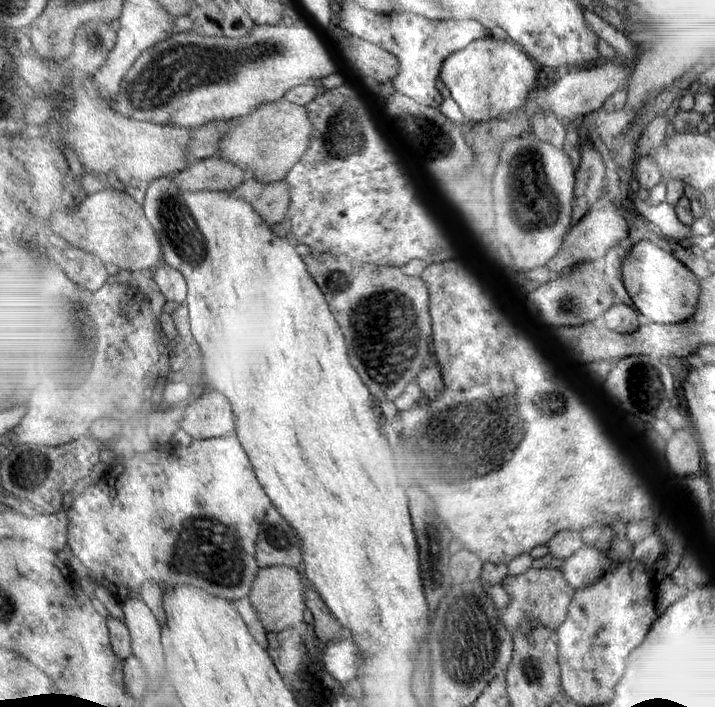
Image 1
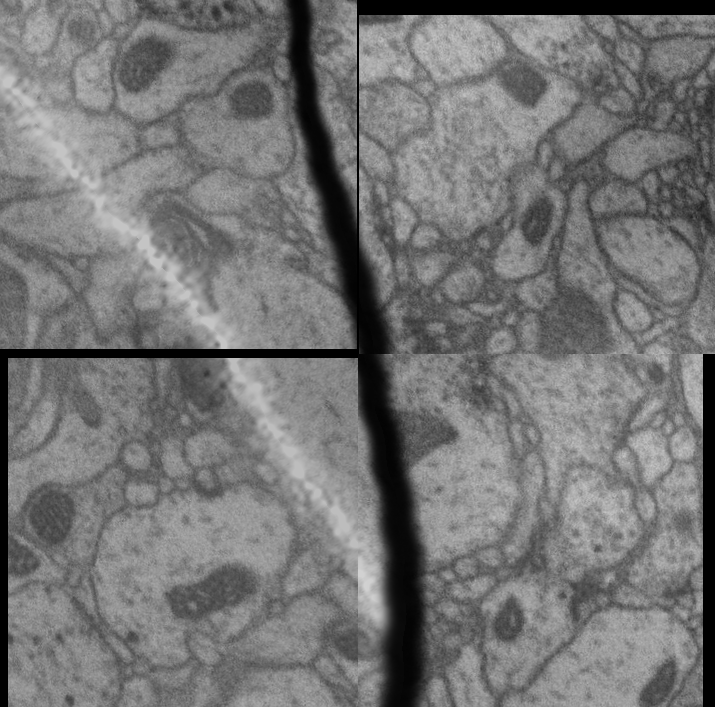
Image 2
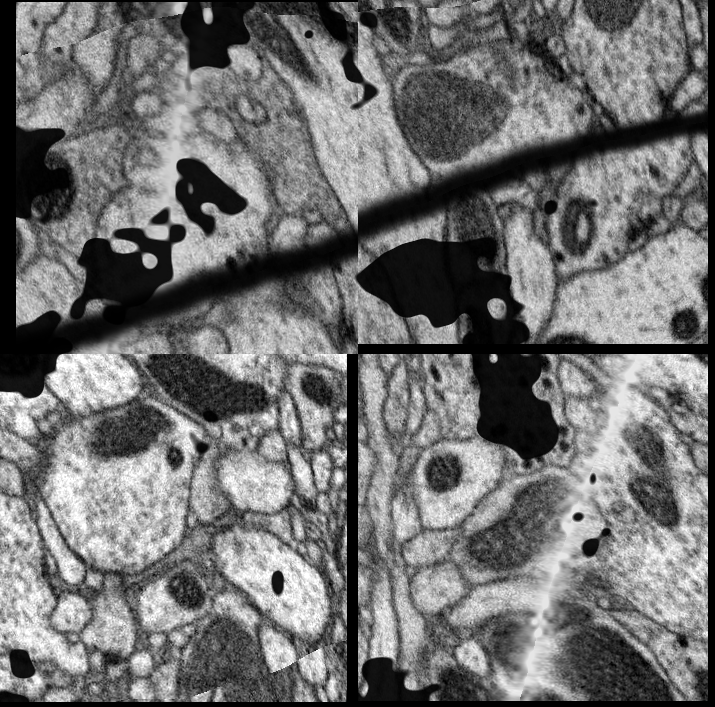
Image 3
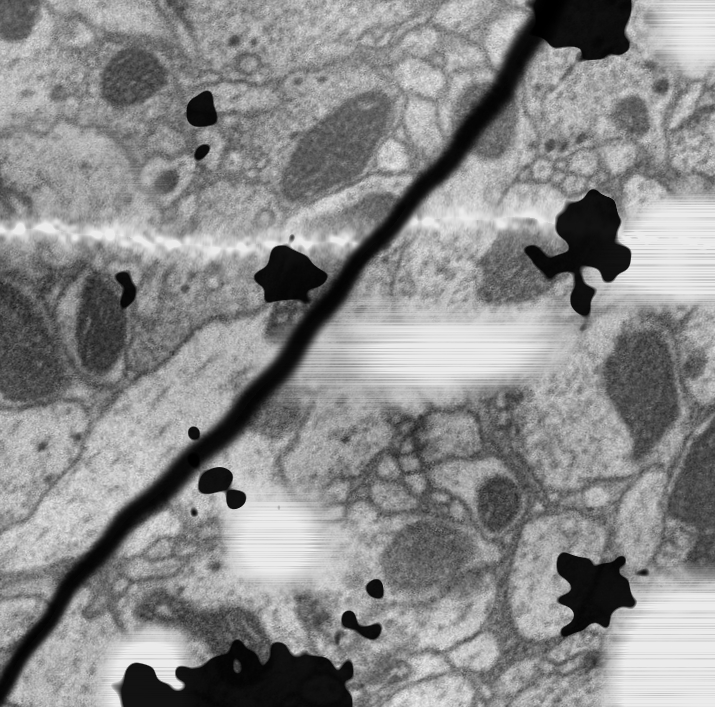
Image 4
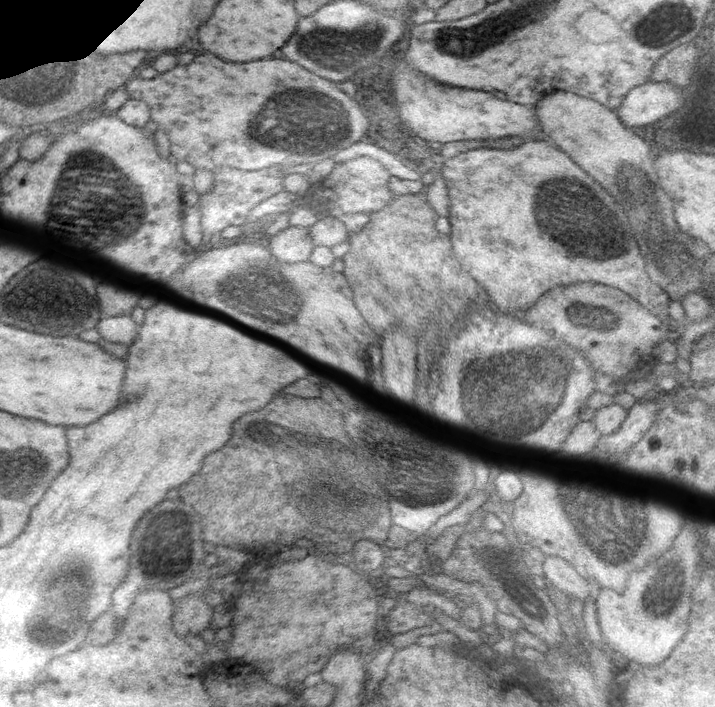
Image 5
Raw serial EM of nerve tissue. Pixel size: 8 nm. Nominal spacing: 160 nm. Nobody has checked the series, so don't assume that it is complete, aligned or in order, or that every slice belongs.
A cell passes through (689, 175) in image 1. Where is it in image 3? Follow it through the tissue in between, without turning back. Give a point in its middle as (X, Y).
(254, 485)

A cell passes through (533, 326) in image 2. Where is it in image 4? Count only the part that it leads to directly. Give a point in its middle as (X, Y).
(388, 499)

